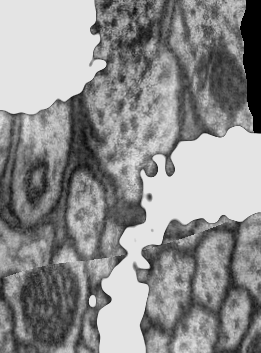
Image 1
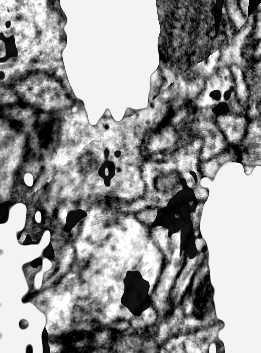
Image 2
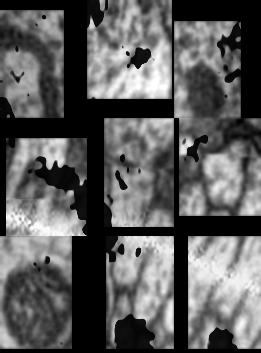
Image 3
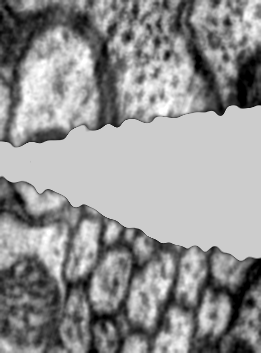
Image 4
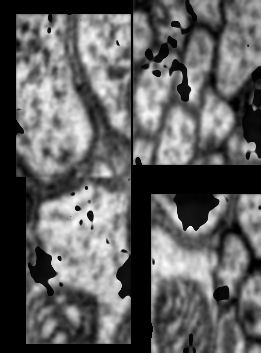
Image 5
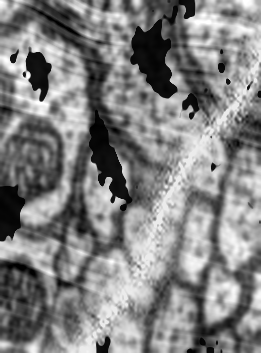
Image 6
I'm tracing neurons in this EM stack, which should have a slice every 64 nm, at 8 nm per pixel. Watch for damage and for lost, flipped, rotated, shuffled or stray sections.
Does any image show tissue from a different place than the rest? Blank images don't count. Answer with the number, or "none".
2

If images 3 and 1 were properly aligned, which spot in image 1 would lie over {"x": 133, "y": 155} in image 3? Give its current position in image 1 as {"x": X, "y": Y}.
{"x": 123, "y": 173}

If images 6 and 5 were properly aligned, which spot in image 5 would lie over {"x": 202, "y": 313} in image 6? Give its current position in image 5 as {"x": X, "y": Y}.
{"x": 198, "y": 131}

